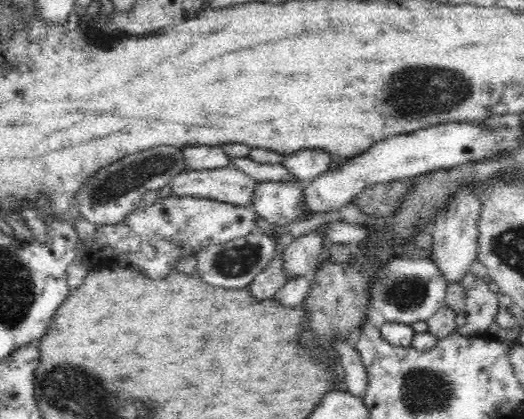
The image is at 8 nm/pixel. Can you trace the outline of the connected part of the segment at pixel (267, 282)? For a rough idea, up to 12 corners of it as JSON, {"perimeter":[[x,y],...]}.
{"perimeter":[[259,216],[276,250],[249,285],[257,300],[271,299],[287,283],[285,247],[274,225]]}

